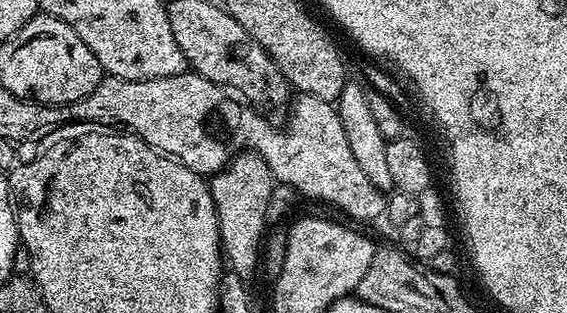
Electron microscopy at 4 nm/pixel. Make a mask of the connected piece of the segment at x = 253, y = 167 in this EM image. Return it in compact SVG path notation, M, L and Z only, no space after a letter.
M252 152L235 155L221 173L212 175L209 191L217 213L223 258L234 274L248 276L257 270L261 237L267 230L268 201L272 199L274 187L275 179L267 164Z

